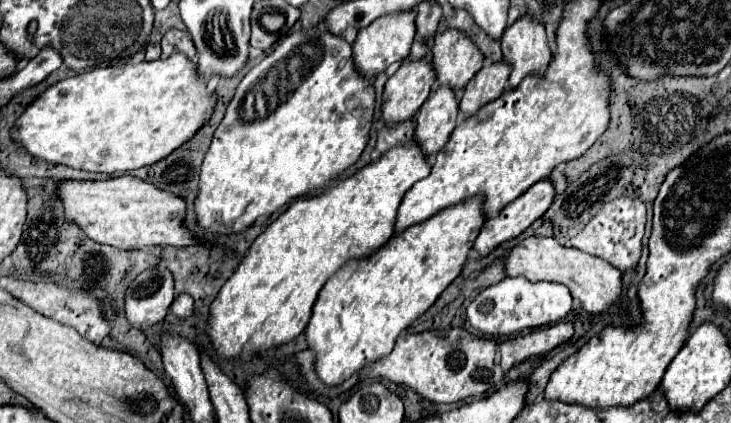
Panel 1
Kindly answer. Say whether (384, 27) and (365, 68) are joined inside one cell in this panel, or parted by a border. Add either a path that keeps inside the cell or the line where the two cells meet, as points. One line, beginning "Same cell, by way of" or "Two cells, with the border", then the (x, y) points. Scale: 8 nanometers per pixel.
Same cell, by way of (373, 45), (364, 63)

